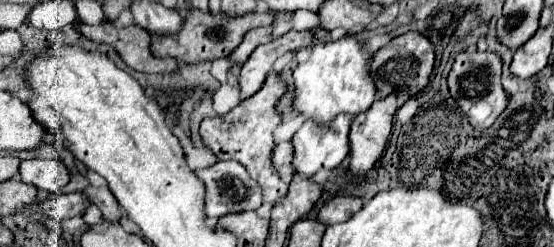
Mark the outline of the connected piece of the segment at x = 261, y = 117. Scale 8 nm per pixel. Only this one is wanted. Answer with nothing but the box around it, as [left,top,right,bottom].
[201,74,287,204]

